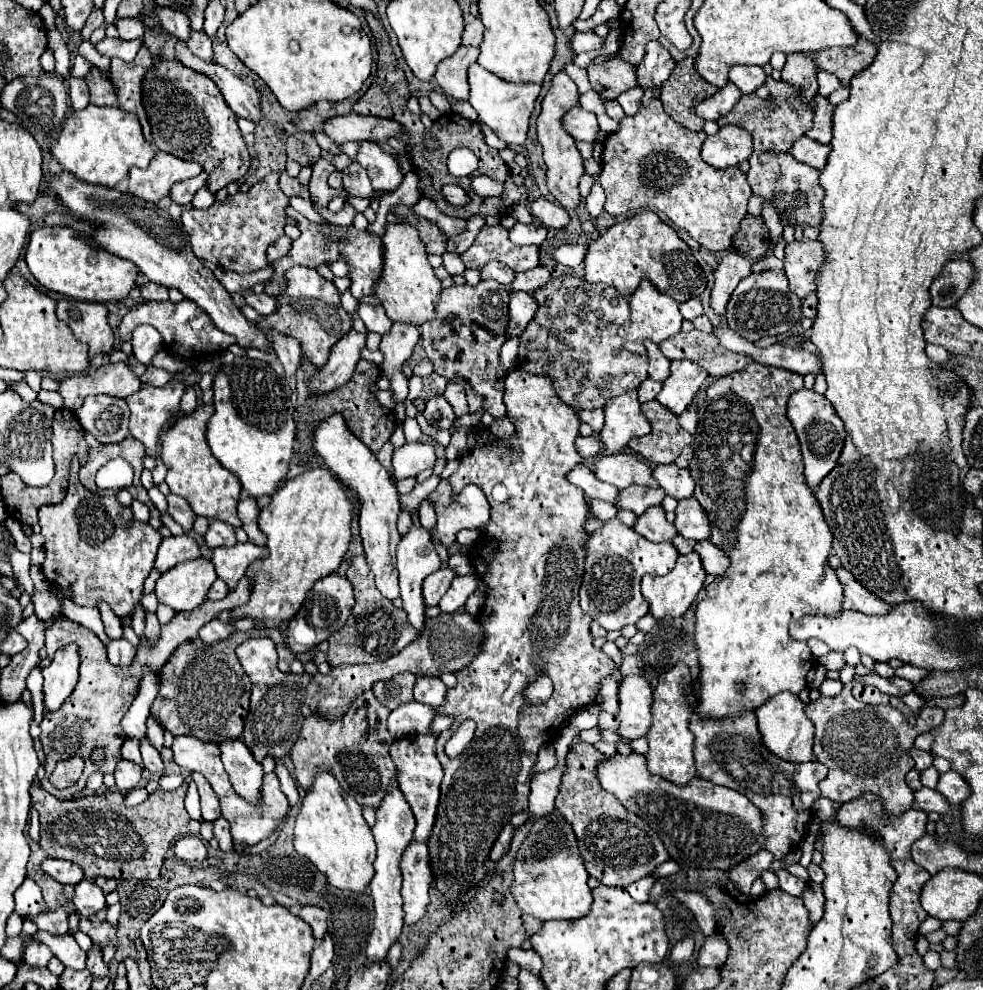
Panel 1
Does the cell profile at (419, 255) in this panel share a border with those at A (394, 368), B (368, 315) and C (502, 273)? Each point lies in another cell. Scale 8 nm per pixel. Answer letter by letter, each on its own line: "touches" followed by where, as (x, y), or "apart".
A: touches (406, 322)
B: touches (385, 312)
C: apart

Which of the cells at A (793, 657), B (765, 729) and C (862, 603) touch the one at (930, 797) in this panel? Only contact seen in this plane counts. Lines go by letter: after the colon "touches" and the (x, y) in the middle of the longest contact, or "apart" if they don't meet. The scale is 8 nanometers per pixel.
A: apart
B: apart
C: apart

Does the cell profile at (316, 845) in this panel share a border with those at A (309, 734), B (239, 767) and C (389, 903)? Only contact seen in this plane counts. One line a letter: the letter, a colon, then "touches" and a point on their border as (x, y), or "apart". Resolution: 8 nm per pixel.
A: touches (339, 785)
B: apart
C: touches (375, 857)

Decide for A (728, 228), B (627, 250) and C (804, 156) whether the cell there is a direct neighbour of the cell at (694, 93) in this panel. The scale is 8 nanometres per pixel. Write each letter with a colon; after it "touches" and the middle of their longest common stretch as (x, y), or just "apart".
A: touches (675, 120)
B: apart
C: apart

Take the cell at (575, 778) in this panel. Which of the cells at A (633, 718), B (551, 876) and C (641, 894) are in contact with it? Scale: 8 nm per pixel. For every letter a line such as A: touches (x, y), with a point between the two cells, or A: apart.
A: apart
B: touches (576, 840)
C: touches (637, 880)

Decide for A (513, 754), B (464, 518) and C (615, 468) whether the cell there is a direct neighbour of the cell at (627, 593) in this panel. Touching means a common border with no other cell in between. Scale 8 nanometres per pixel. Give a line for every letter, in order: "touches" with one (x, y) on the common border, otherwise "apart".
A: touches (582, 581)
B: apart
C: apart

